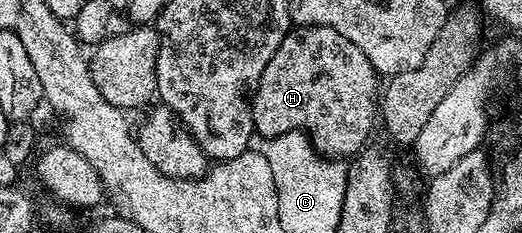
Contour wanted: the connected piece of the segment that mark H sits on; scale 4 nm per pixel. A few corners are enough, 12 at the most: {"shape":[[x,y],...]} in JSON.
{"shape":[[328,24],[279,42],[253,94],[268,138],[345,152],[379,116],[371,62]]}

